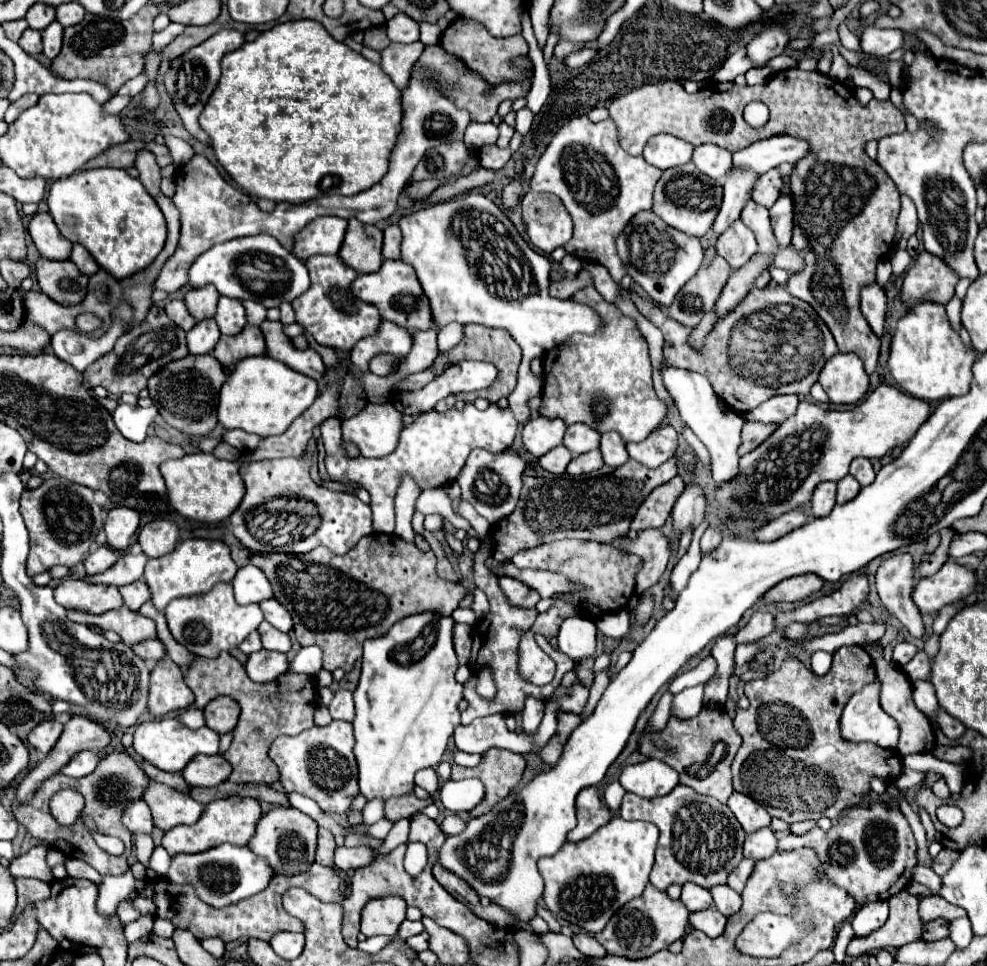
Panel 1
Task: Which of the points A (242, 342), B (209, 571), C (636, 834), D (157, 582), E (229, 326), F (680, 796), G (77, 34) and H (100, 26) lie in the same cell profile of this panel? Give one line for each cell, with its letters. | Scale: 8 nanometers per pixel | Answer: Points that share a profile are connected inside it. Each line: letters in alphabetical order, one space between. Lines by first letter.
A
B D
C
E
F
G H

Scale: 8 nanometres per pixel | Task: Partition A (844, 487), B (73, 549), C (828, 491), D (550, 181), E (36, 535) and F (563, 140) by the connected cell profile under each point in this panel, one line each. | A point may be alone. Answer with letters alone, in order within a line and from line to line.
A
B E
C
D F

